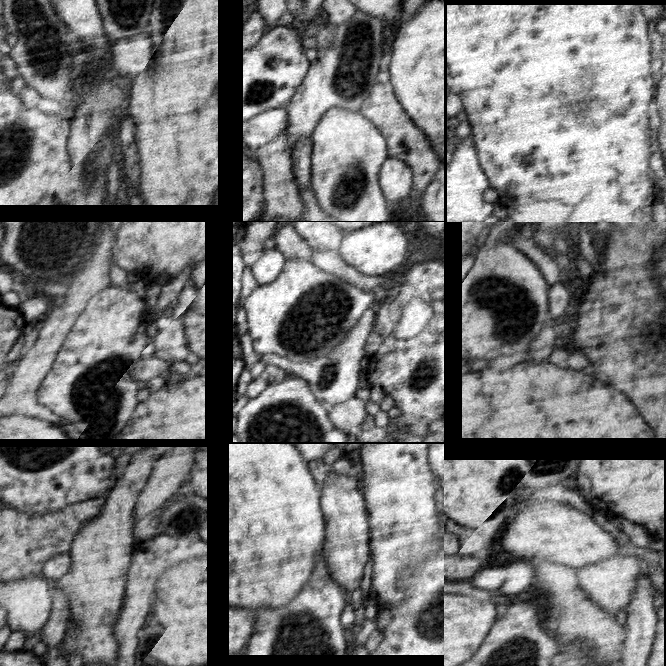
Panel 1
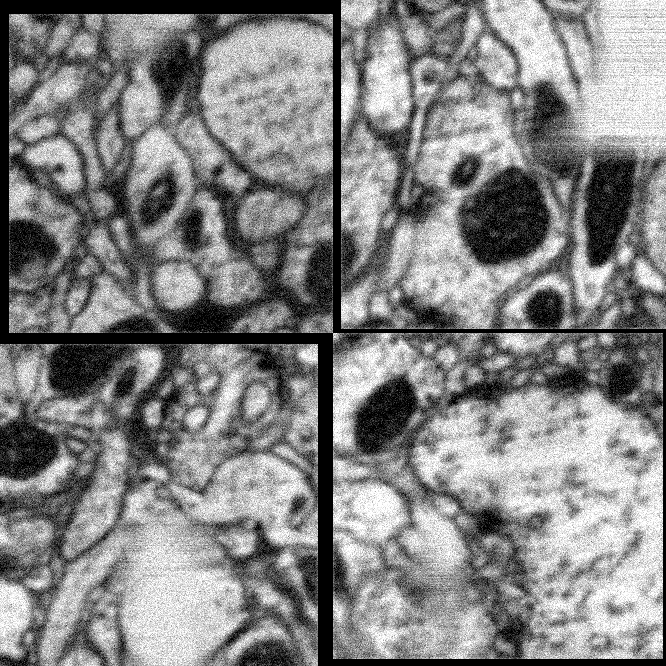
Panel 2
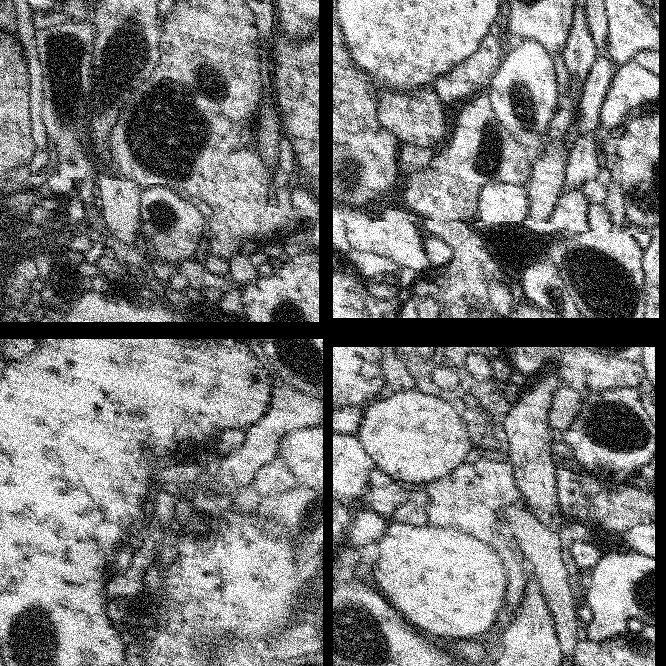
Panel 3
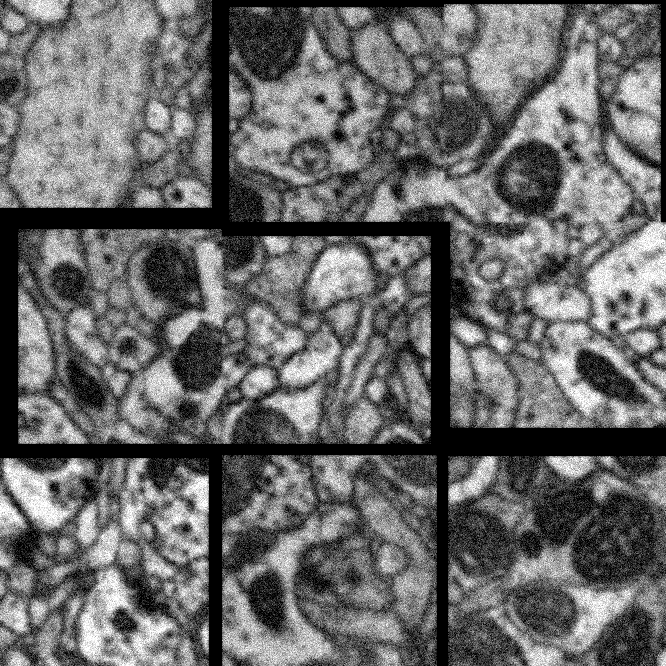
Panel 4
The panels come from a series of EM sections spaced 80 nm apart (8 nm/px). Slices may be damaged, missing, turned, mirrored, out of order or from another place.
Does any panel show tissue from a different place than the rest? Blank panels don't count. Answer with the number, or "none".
4

